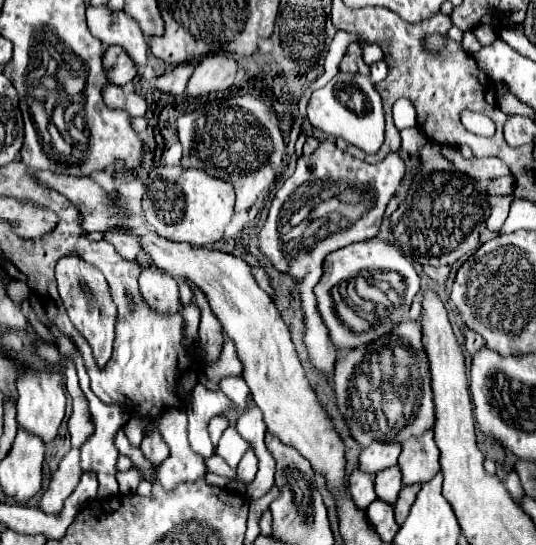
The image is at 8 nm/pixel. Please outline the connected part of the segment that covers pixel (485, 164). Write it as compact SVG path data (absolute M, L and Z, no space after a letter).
M443 147L441 153L445 157L449 157L449 161L453 161L455 167L461 167L461 171L471 173L479 181L493 179L493 177L503 177L503 175L511 175L511 169L507 167L507 163L501 161L501 159L497 159L497 157L463 159L463 155L457 149L451 149L451 147Z

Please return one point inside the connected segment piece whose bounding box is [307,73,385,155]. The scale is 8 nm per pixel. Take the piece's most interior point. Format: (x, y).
(324, 111)

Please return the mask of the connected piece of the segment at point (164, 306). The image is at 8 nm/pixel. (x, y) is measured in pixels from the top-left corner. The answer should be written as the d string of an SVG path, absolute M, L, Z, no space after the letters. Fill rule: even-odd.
M143 271L139 277L141 295L143 299L157 311L163 313L179 313L181 301L179 301L179 287L177 281L171 275L165 275L163 271Z

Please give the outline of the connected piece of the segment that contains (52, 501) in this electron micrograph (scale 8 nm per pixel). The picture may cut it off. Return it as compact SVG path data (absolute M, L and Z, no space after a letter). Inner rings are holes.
M71 449L63 461L59 463L57 471L51 477L49 487L39 499L39 509L61 509L63 501L73 493L73 489L79 485L79 479L83 475L81 469L81 457L79 449Z

